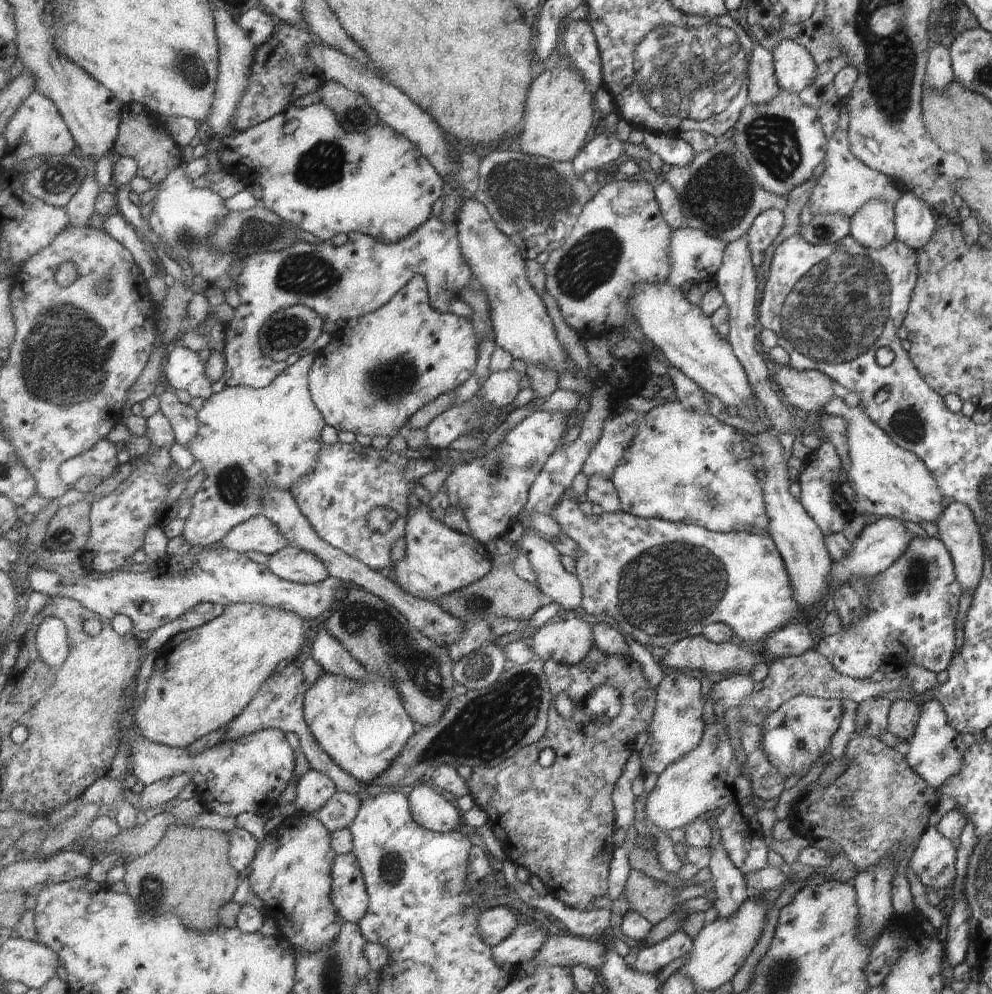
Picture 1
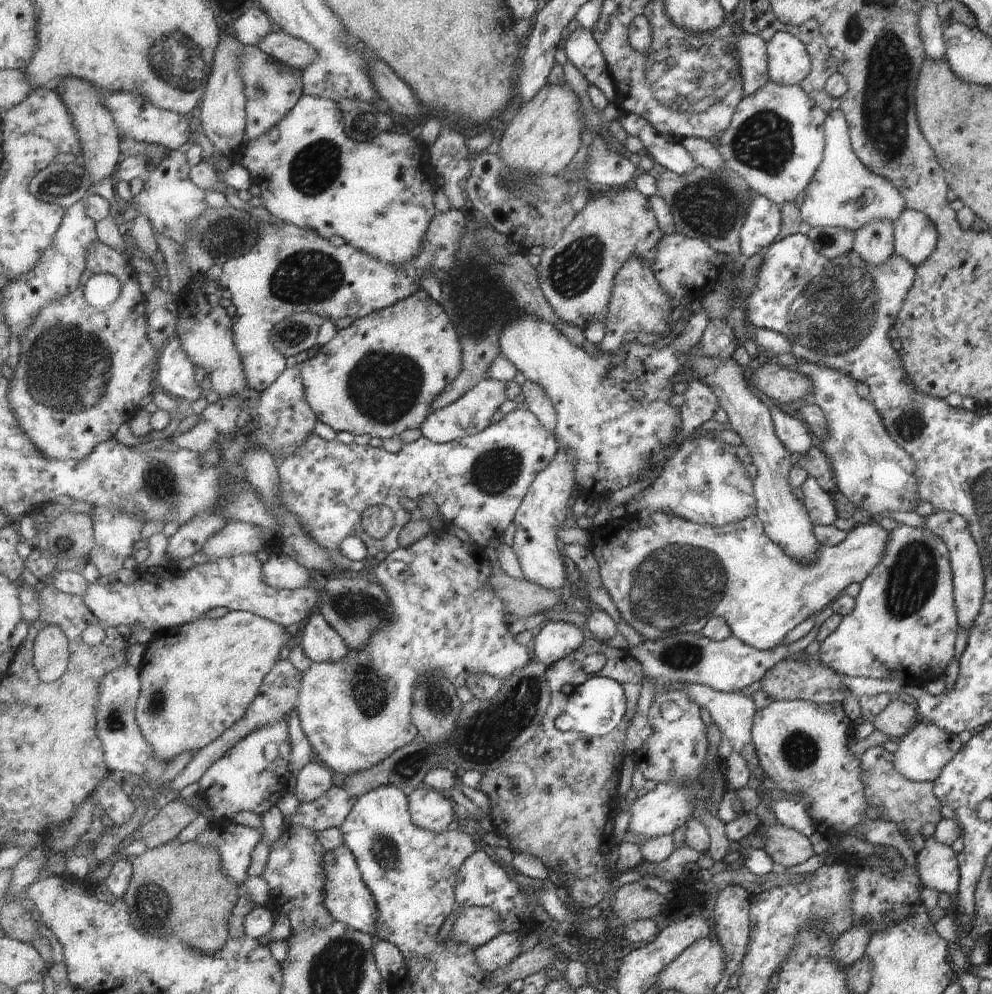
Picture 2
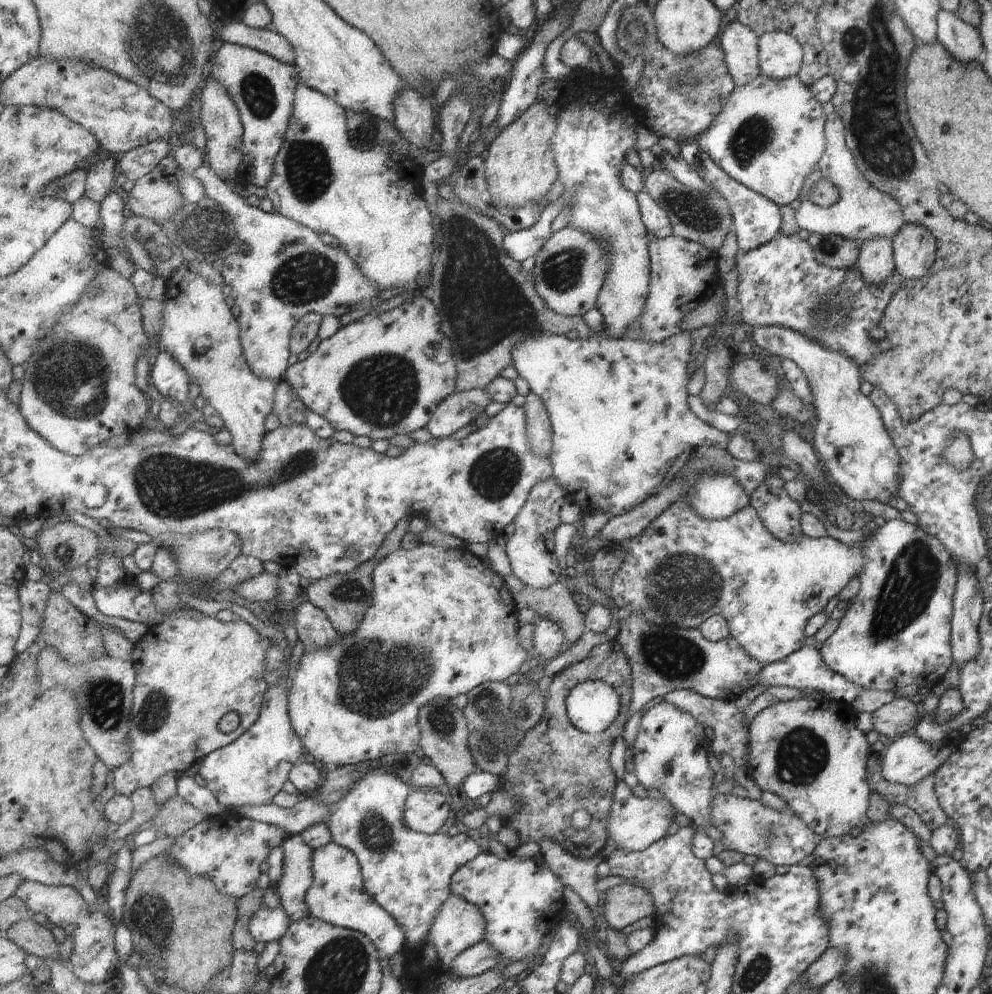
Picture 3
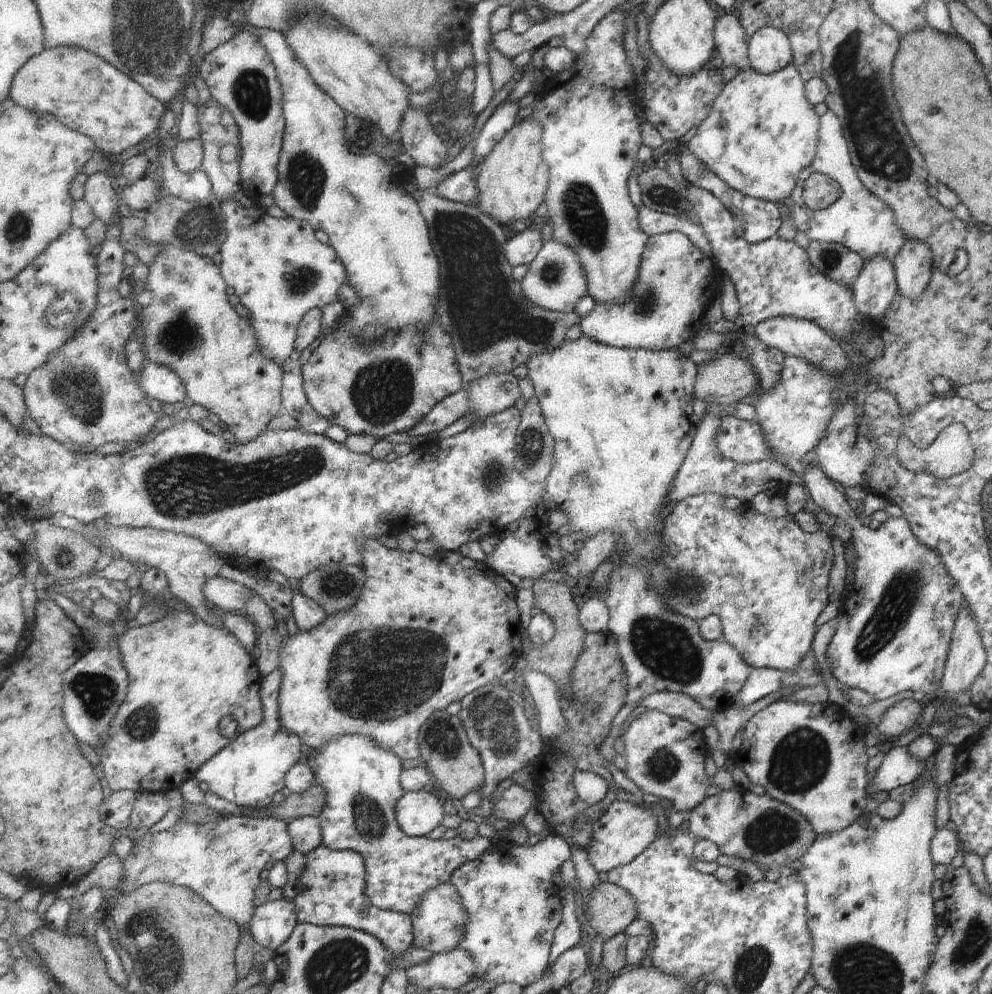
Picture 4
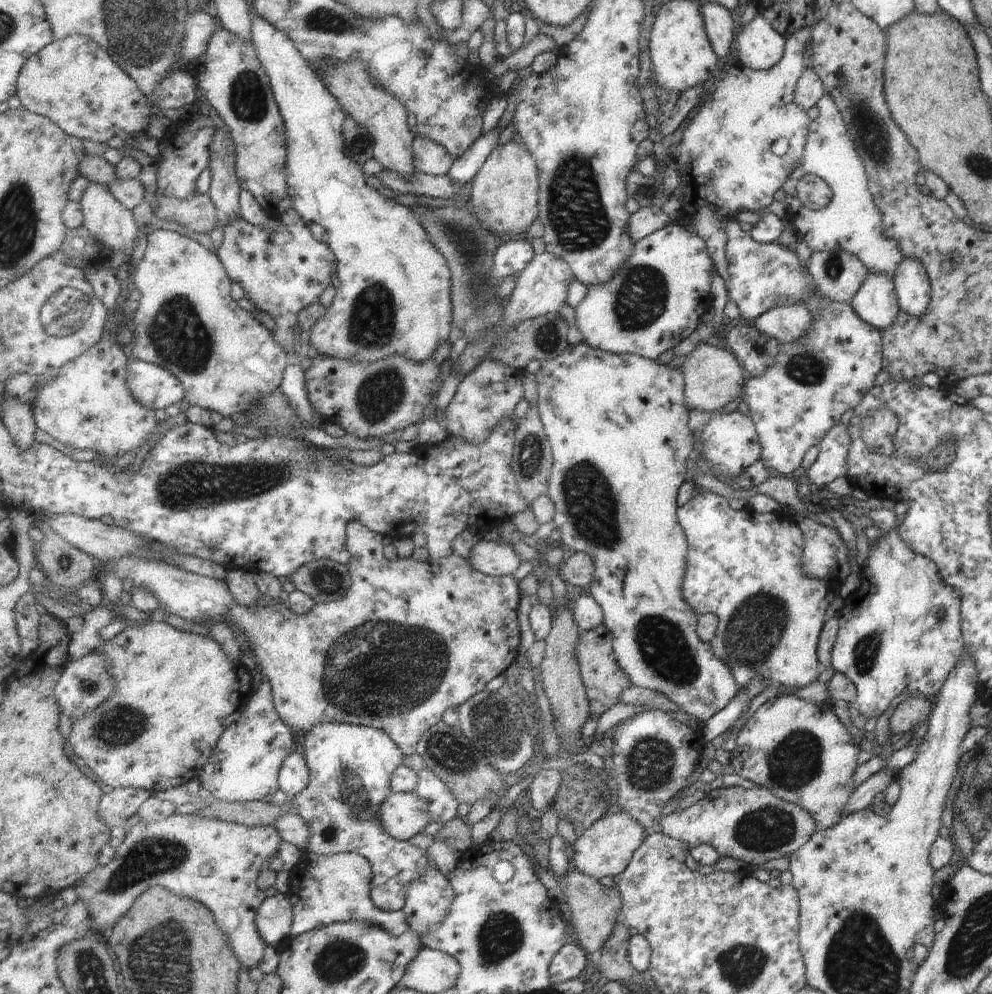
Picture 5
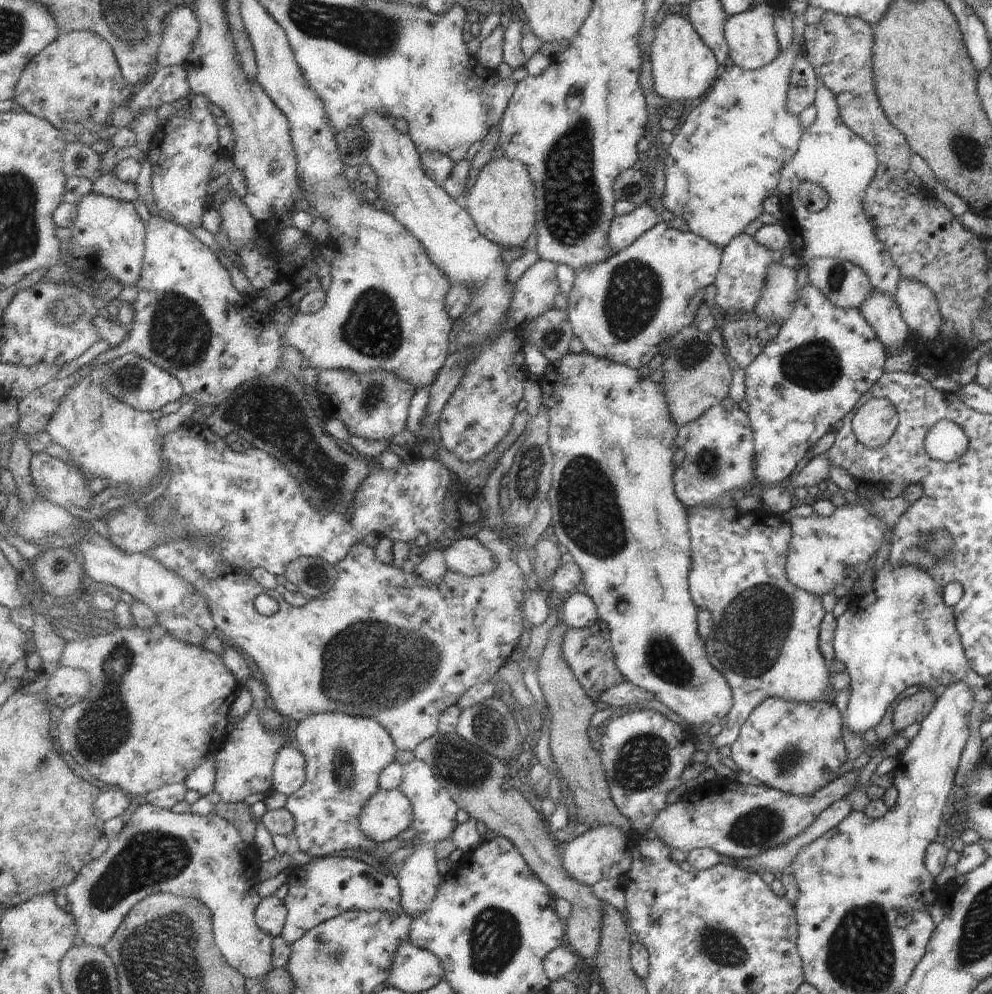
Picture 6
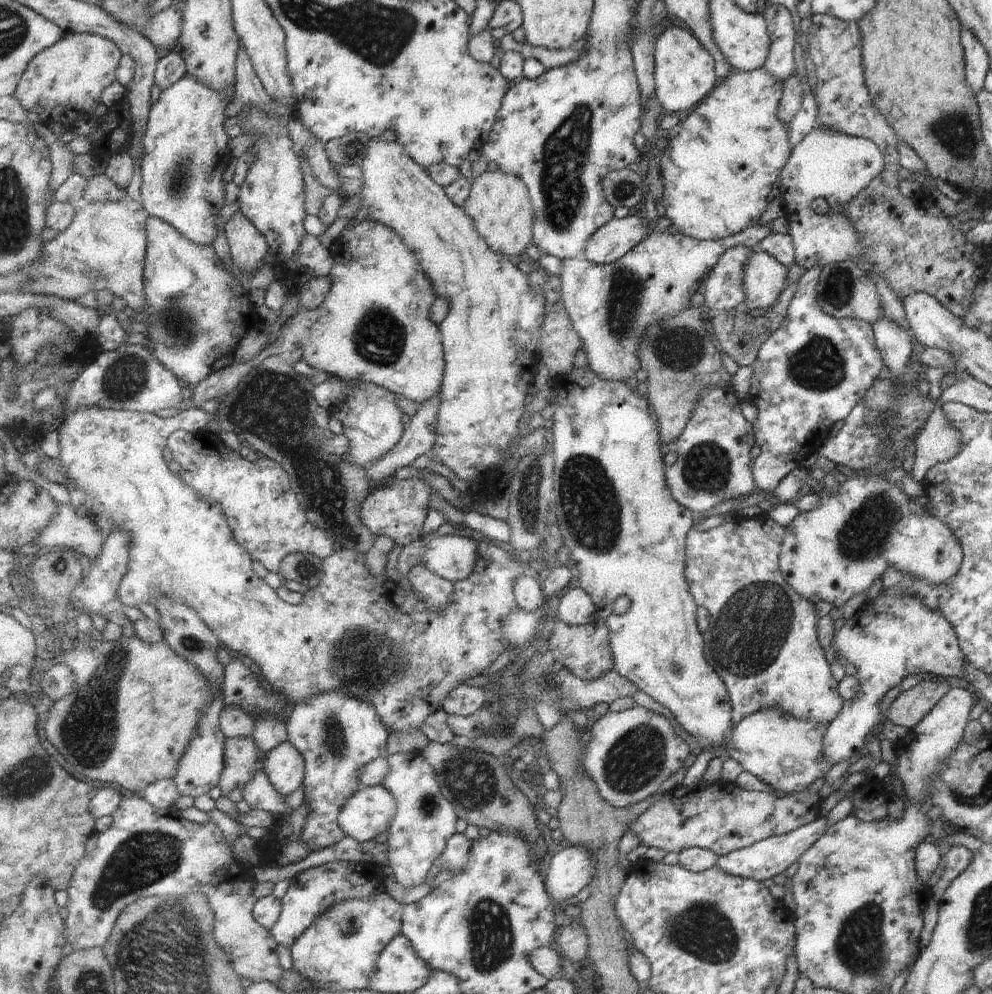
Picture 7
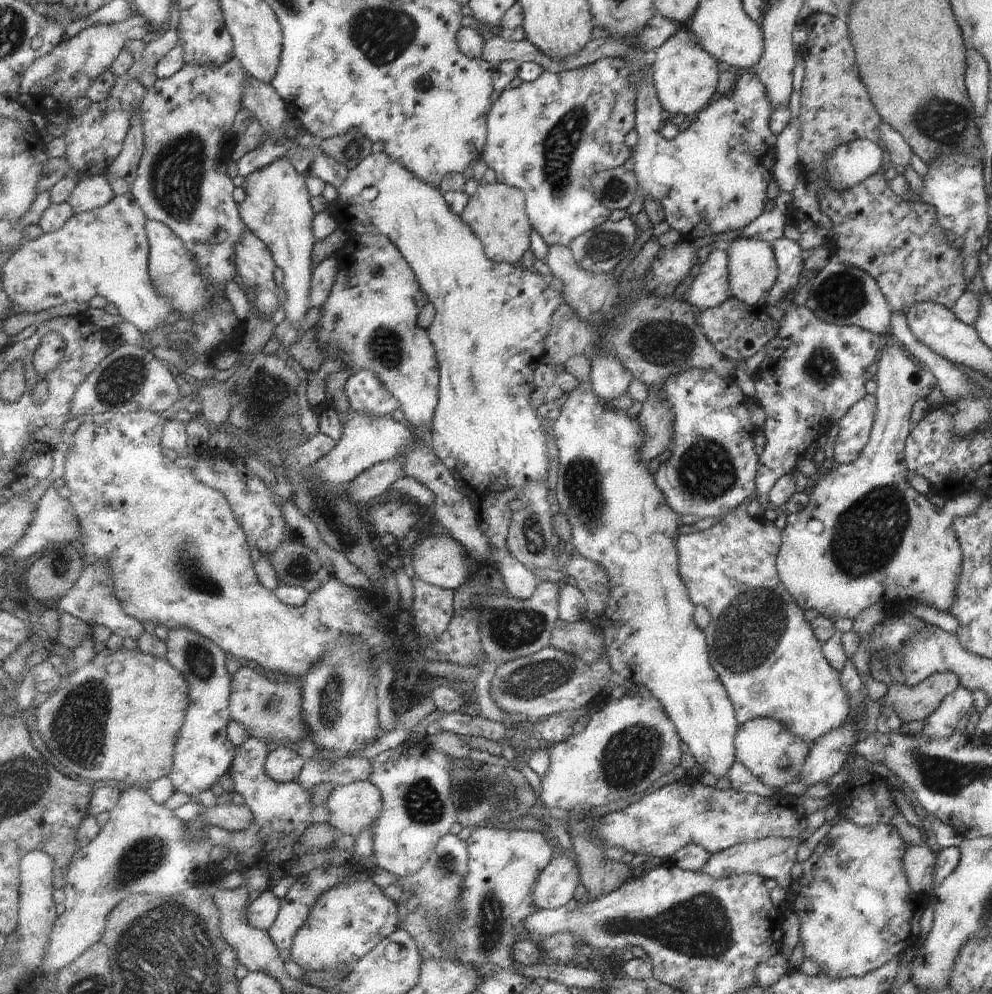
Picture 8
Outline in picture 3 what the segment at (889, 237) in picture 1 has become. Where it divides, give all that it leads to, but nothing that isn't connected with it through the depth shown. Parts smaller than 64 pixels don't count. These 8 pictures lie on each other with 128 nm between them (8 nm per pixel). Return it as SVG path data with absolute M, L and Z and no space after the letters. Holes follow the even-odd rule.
M878 239L866 241L858 248L856 267L865 285L881 286L894 272L891 242Z

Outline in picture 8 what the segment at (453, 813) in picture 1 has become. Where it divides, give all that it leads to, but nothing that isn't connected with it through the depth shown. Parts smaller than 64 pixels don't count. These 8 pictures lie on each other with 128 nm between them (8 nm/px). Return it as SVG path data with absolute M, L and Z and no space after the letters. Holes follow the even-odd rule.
M371 781L352 782L343 786L338 786L328 796L323 806L324 819L333 827L344 834L357 836L363 830L370 830L383 816L383 808L386 802L383 800L383 794Z

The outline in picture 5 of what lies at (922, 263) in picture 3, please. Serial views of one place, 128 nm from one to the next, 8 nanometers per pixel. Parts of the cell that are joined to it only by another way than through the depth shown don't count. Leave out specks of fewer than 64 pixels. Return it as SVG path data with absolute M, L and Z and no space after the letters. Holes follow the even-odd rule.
M903 259L897 264L893 279L899 309L913 318L924 318L930 304L930 285L918 261Z

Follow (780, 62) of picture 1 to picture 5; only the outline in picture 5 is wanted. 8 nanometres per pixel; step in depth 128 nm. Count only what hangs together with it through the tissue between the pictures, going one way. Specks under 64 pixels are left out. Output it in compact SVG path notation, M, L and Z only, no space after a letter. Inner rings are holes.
M757 14L734 34L733 49L737 50L736 64L755 71L773 67L782 56L784 39Z

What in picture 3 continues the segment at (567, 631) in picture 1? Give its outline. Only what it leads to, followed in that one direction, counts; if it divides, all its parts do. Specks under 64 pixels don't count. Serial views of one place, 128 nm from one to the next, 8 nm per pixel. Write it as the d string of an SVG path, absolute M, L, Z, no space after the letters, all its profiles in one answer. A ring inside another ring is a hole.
M540 618L534 621L534 649L536 653L547 660L555 659L561 652L566 642L565 633L550 619Z

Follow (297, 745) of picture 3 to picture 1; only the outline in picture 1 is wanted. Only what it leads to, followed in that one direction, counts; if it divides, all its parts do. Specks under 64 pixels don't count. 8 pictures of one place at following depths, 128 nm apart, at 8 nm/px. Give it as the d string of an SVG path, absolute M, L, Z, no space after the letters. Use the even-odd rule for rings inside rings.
M123 714L121 718L122 736L128 740L128 762L133 774L145 786L153 785L161 780L172 778L185 774L191 776L193 782L197 785L196 794L204 804L205 809L210 813L219 813L223 817L234 817L237 819L243 814L253 812L257 815L266 817L273 810L279 796L289 788L289 784L295 778L295 752L291 748L286 738L286 733L280 729L266 729L253 735L245 736L240 740L227 741L206 749L201 754L191 756L187 749L172 748L166 745L153 743L144 738L139 729L128 714Z

